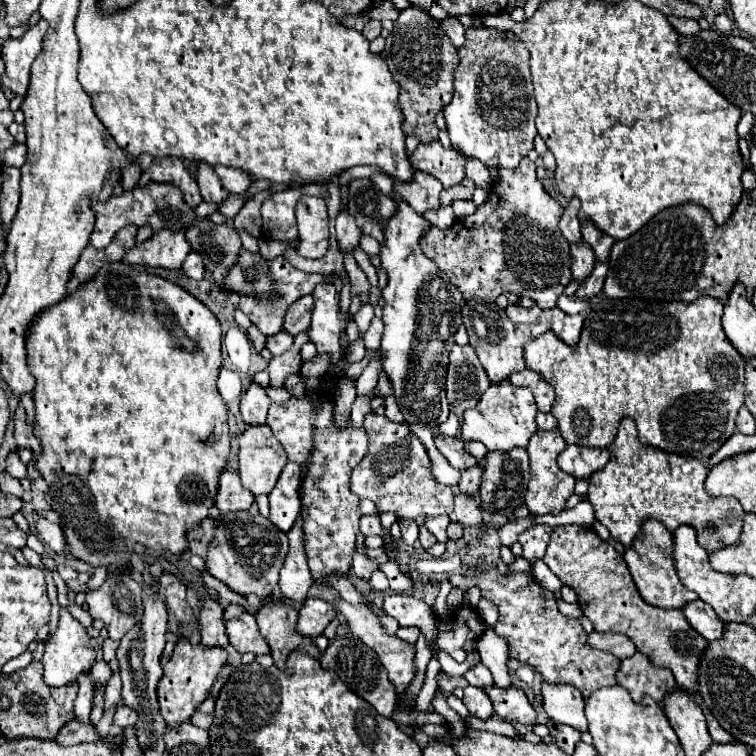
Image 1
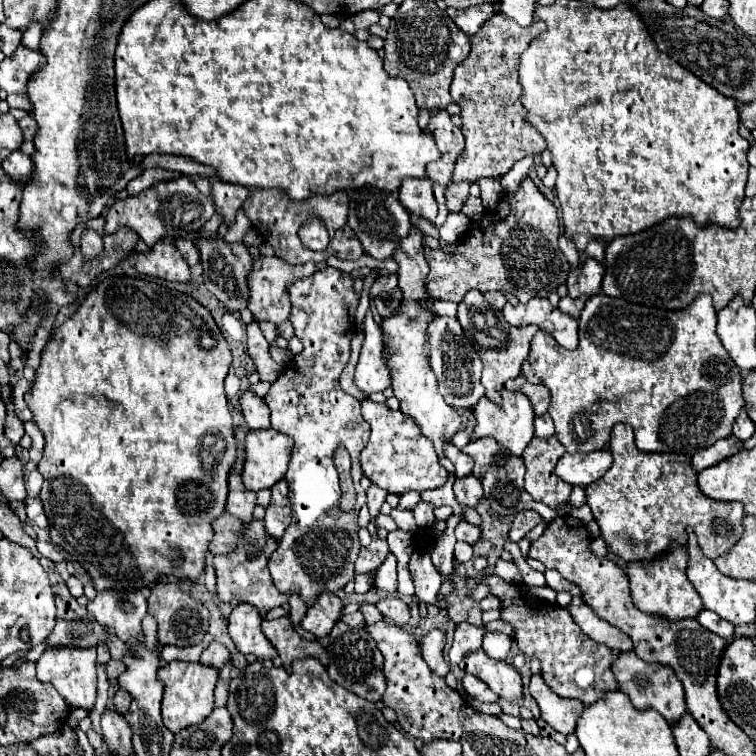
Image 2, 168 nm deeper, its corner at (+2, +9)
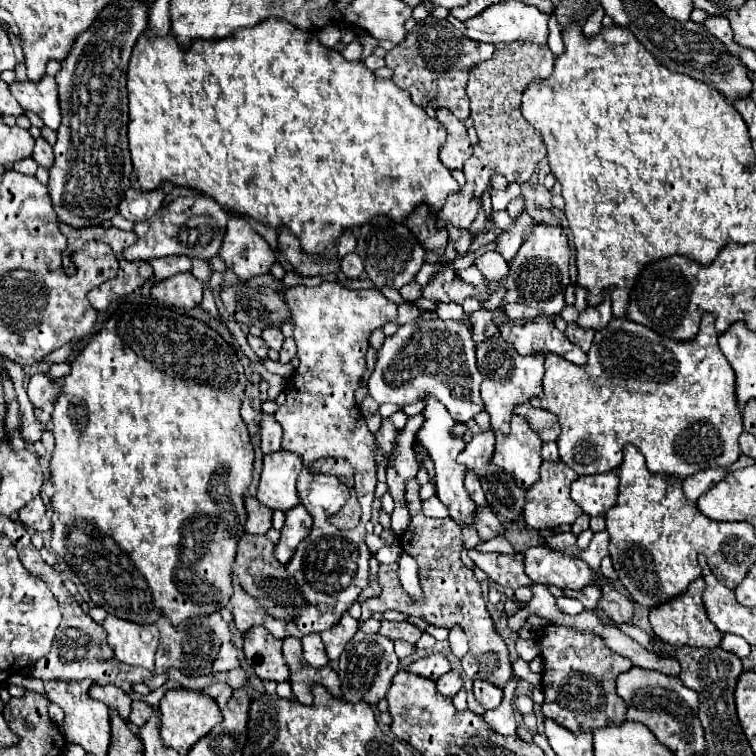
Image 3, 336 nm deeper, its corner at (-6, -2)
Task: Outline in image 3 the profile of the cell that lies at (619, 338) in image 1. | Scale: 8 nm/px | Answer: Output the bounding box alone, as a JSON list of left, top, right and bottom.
[530,314,744,480]

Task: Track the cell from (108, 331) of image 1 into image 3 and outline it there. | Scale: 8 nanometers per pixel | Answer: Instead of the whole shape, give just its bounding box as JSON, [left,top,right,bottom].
[50,302,254,626]

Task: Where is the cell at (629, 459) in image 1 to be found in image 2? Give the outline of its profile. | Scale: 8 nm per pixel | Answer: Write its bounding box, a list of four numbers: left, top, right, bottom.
[586,423,744,563]

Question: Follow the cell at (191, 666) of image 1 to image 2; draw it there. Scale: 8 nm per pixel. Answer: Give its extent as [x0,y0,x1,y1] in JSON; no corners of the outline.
[158,661,218,733]

